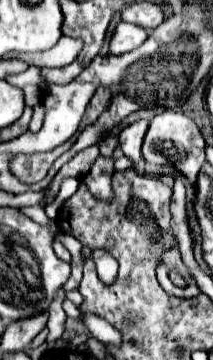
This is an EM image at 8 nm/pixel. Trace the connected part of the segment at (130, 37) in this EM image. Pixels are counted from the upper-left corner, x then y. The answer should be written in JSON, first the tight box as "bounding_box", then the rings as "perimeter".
{"bounding_box":[111,22,147,54],"perimeter":[[[121,22],[117,28],[115,28],[115,34],[111,38],[111,54],[125,54],[125,52],[131,52],[135,48],[139,48],[145,40],[147,40],[147,30],[143,30],[141,26],[135,26],[135,24],[127,24],[127,22]]]}

